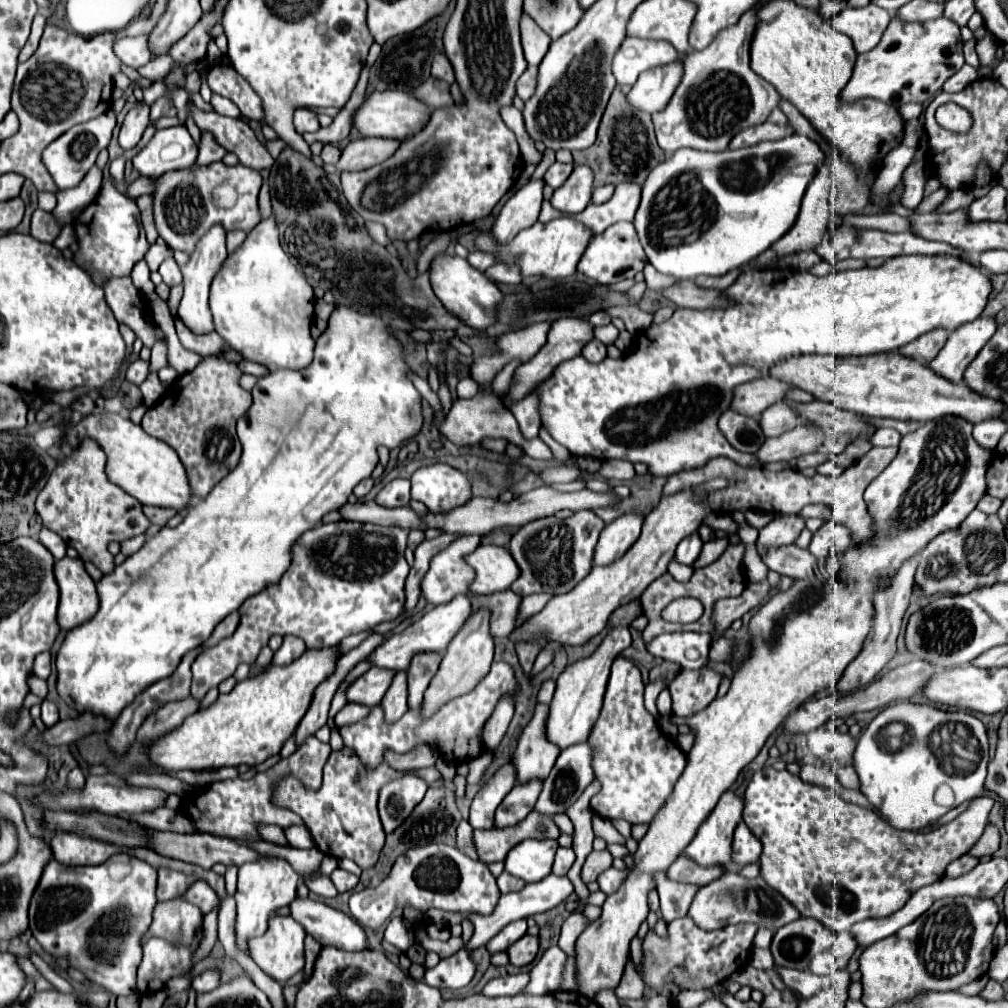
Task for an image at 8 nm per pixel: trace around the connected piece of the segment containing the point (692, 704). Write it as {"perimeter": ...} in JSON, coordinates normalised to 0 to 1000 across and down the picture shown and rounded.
{"perimeter":[[[700,662],[694,666],[677,664],[663,682],[667,689],[667,709],[685,711],[696,705],[710,691],[714,674],[714,668]]]}

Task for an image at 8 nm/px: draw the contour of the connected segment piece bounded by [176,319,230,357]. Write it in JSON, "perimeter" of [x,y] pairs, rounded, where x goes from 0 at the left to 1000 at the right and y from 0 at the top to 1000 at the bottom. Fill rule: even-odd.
{"perimeter":[[[175,316],[175,330],[177,330],[177,336],[179,336],[179,340],[185,344],[185,346],[188,346],[188,348],[192,348],[192,350],[196,350],[196,352],[212,352],[212,350],[218,350],[220,346],[228,346],[228,342],[224,342],[224,338],[220,338],[218,336],[218,332],[216,330],[206,330],[206,332],[190,332],[188,330],[188,326],[179,318],[179,316]]]}

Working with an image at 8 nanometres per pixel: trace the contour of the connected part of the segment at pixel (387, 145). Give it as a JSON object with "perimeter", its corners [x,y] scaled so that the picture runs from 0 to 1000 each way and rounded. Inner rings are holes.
{"perimeter":[[[359,136],[359,138],[347,140],[333,164],[335,172],[347,170],[347,168],[357,170],[357,168],[371,166],[383,160],[385,156],[389,156],[395,146],[397,146],[395,140],[387,140],[383,136]]]}

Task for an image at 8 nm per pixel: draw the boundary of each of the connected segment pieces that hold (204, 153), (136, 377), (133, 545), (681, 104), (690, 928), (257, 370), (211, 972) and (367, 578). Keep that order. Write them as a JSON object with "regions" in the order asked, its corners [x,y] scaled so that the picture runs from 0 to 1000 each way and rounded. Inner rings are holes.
{"regions":[[[[198,130],[198,144],[196,144],[196,158],[194,158],[194,164],[206,164],[206,162],[212,162],[212,160],[220,160],[220,156],[224,154],[224,148],[220,148],[212,134],[208,130]]],[[[139,354],[133,356],[125,366],[125,376],[133,382],[139,382],[147,374],[147,364],[149,364],[149,358],[143,358]]],[[[143,531],[143,535],[141,535],[141,533],[133,533],[133,535],[123,537],[123,539],[121,539],[121,549],[123,549],[125,553],[129,553],[131,549],[135,549],[135,547],[137,547],[137,545],[143,541],[141,537],[145,537],[145,535],[147,535],[147,533]]],[[[754,7],[740,11],[738,17],[732,21],[732,25],[726,25],[724,29],[716,29],[716,33],[712,33],[712,37],[700,49],[687,51],[685,55],[681,55],[679,76],[677,76],[675,84],[671,86],[667,98],[663,100],[659,110],[647,112],[651,138],[661,154],[667,154],[671,148],[677,148],[677,146],[687,146],[687,148],[694,148],[694,150],[718,150],[732,128],[736,128],[736,126],[742,128],[742,126],[754,124],[762,118],[762,114],[764,114],[764,94],[762,94],[764,84],[744,68],[744,43],[746,43],[748,31],[752,27],[752,9]]],[[[675,910],[663,916],[663,928],[653,930],[651,924],[643,924],[637,932],[637,957],[635,969],[637,973],[651,985],[657,985],[659,973],[669,973],[677,983],[683,981],[698,981],[706,979],[718,971],[722,971],[728,963],[738,959],[744,953],[746,934],[752,924],[752,918],[736,916],[736,918],[720,918],[720,922],[698,924],[685,914],[685,910]]],[[[238,358],[236,362],[238,362],[240,370],[248,370],[248,372],[252,372],[252,374],[260,374],[260,372],[268,370],[268,368],[262,366],[262,362],[256,362],[256,360],[250,360],[250,358]]],[[[202,961],[198,967],[192,969],[190,979],[194,985],[204,985],[210,983],[218,977],[218,963],[216,961]]],[[[333,517],[325,521],[315,521],[304,527],[292,539],[292,549],[288,557],[288,564],[278,572],[276,580],[268,580],[268,584],[260,584],[260,588],[246,592],[238,600],[238,618],[230,632],[220,634],[216,640],[200,646],[190,658],[190,691],[196,695],[206,688],[206,684],[216,682],[222,674],[230,672],[238,658],[250,660],[260,642],[266,640],[270,630],[294,630],[302,634],[304,642],[329,642],[335,640],[341,632],[373,622],[381,616],[391,616],[399,608],[399,592],[401,592],[401,576],[405,572],[405,559],[401,555],[403,535],[407,525],[399,525],[393,521],[371,521],[371,519],[355,519],[355,517]]]]}

